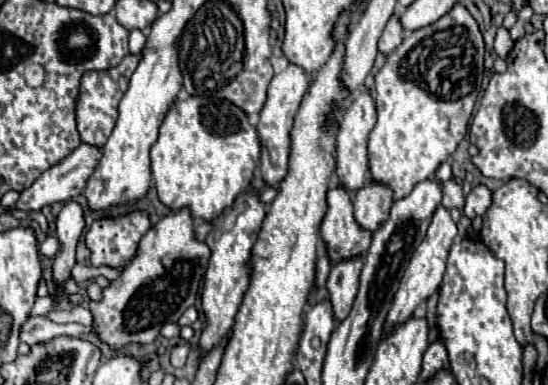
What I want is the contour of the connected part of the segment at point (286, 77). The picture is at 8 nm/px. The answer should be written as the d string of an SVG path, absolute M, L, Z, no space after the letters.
M288 63L288 67L274 75L274 79L268 85L268 97L266 103L260 111L260 121L256 125L258 129L258 137L262 143L262 177L266 181L266 185L276 187L286 175L288 175L288 157L290 157L290 131L294 125L294 117L298 113L298 107L310 87L312 75L308 75L302 67Z

